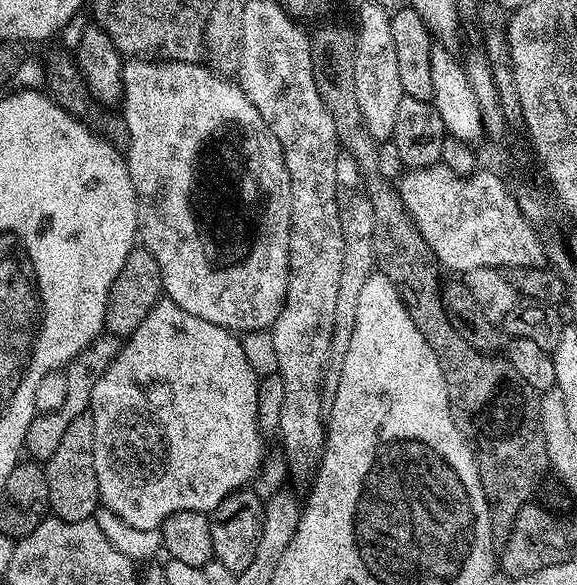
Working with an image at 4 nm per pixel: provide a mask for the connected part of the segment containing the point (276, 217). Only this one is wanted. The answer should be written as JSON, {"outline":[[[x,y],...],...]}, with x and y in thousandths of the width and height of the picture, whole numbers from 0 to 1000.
{"outline":[[[253,99],[222,101],[213,113],[211,185],[213,205],[210,203],[210,212],[213,219],[220,217],[220,239],[224,243],[220,253],[217,251],[217,272],[220,289],[224,291],[224,304],[231,311],[234,344],[237,345],[237,373],[241,374],[239,409],[244,412],[246,422],[256,424],[260,431],[267,431],[277,441],[288,439],[286,434],[289,431],[291,441],[303,450],[279,450],[282,496],[288,511],[298,513],[307,523],[314,523],[317,530],[328,530],[328,537],[341,537],[341,544],[355,544],[355,550],[369,550],[385,561],[397,561],[409,571],[452,564],[454,561],[468,562],[475,556],[477,545],[487,537],[490,518],[494,516],[494,503],[497,501],[497,484],[501,482],[501,400],[504,398],[504,313],[501,311],[501,291],[494,284],[494,270],[487,256],[487,243],[480,243],[480,229],[473,229],[473,222],[463,214],[459,202],[452,202],[452,195],[445,195],[445,181],[438,181],[438,174],[432,174],[432,168],[416,154],[412,142],[406,135],[395,133],[392,128],[381,126],[350,108],[329,109],[328,106],[307,106],[305,103],[274,104]]]}

